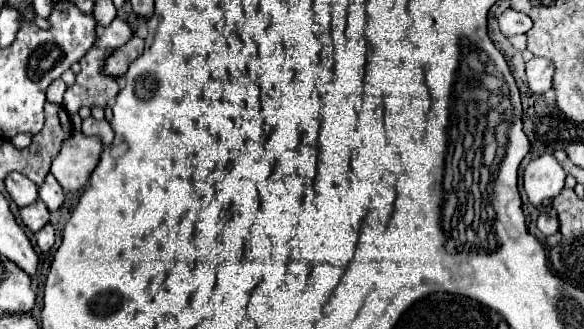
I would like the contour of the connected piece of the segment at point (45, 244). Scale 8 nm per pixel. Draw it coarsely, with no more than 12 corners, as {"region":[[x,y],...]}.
{"region":[[51,224],[35,234],[41,252],[49,252],[55,244],[55,232]]}

